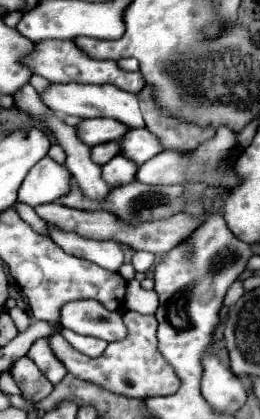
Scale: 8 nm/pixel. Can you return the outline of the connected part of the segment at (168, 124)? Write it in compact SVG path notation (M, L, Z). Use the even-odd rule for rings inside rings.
M142 88L138 96L140 96L140 108L146 120L146 128L160 138L164 150L172 150L172 148L194 150L198 144L214 136L212 130L202 130L190 122L180 122L170 118L164 110L160 110L154 104L148 88Z

